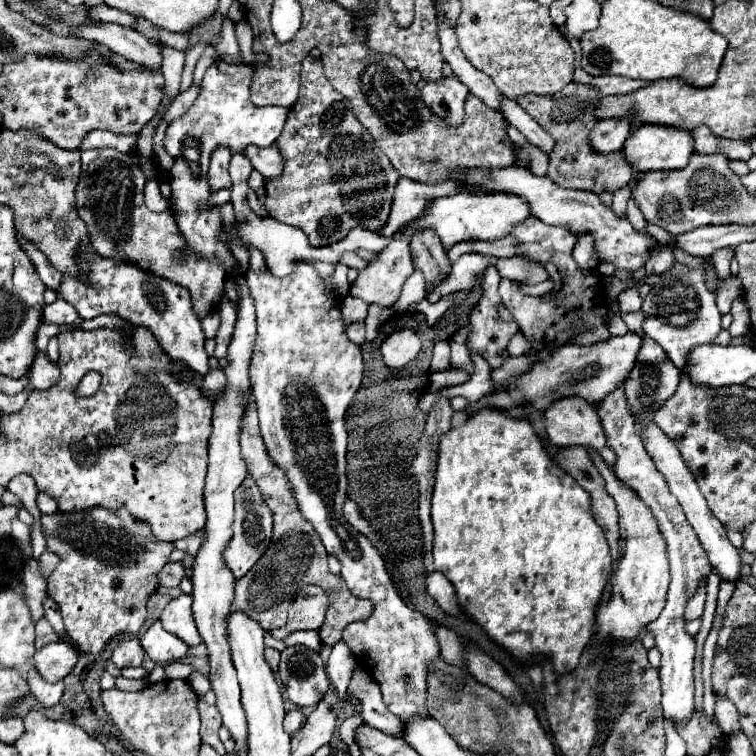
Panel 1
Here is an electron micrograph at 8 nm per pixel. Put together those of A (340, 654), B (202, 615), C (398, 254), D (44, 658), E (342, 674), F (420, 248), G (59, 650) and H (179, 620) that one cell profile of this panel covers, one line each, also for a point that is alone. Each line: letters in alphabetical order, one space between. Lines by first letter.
A E
B
C
D G
F
H

